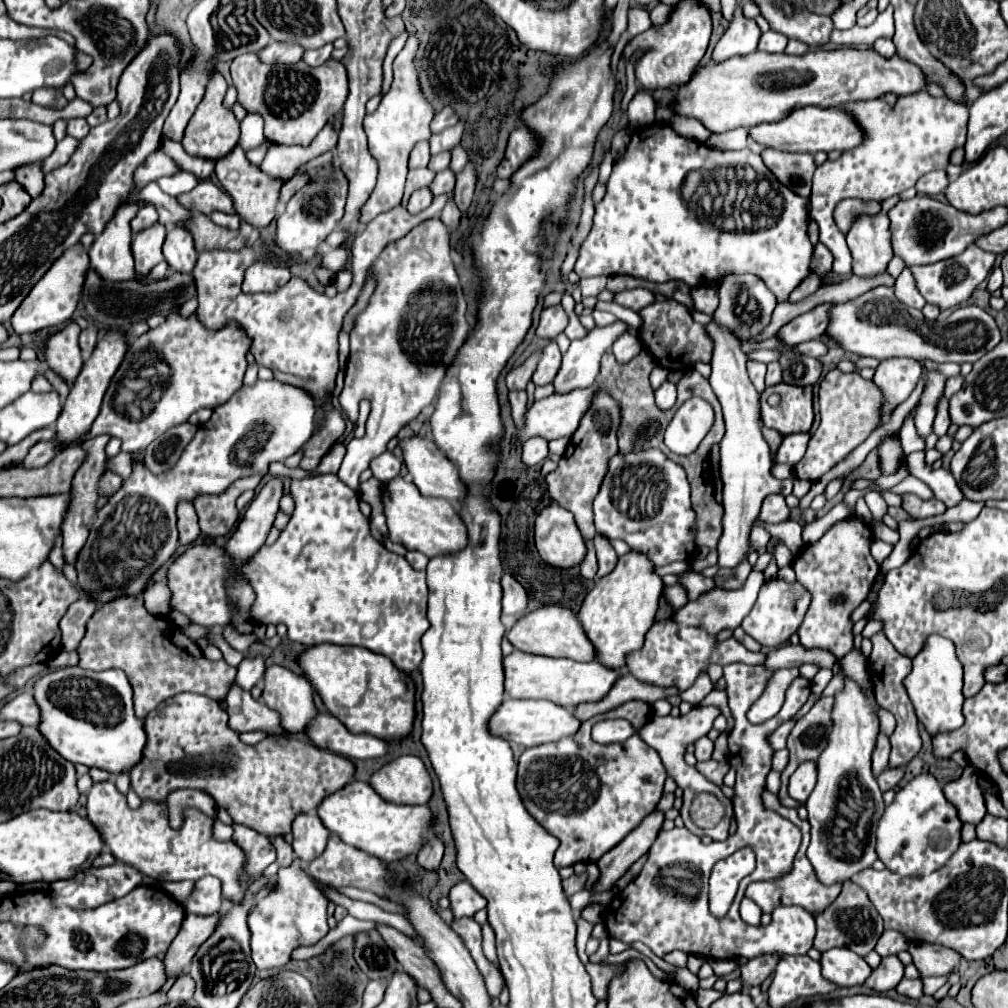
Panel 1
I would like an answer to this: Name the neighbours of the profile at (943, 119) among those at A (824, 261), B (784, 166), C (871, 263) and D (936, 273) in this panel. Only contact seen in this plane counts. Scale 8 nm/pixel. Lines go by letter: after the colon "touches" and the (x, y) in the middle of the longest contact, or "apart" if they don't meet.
A: touches (831, 253)
B: touches (811, 181)
C: touches (849, 252)
D: apart

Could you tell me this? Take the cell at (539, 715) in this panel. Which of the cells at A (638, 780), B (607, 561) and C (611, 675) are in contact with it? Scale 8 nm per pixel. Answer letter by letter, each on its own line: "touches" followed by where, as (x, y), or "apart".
A: touches (555, 741)
B: apart
C: touches (540, 699)

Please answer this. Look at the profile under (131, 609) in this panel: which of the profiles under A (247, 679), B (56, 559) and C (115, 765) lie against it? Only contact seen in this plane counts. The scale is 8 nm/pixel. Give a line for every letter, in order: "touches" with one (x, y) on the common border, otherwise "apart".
A: touches (235, 675)
B: apart
C: touches (126, 678)

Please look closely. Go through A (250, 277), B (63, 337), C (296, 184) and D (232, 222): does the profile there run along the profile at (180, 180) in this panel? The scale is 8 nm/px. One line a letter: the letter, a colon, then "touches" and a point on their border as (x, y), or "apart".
A: apart
B: apart
C: apart
D: apart

